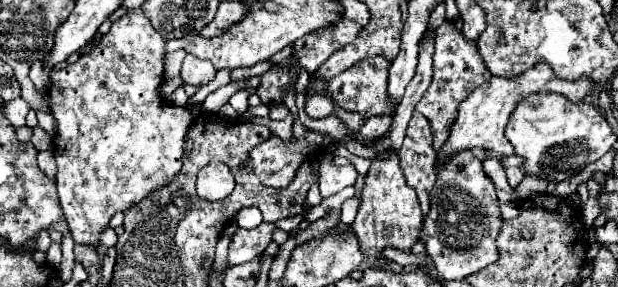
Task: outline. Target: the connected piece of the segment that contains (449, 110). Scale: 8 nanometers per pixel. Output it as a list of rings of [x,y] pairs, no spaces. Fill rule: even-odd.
[[[445,21],[437,33],[435,33],[435,53],[433,53],[433,81],[425,93],[425,97],[419,101],[419,105],[415,107],[421,115],[427,117],[427,121],[431,123],[431,131],[433,131],[433,149],[435,153],[439,153],[439,149],[445,145],[451,125],[457,117],[457,109],[461,105],[461,101],[467,99],[467,95],[477,87],[483,85],[483,81],[487,81],[491,77],[489,69],[485,67],[477,45],[471,41],[463,39],[463,33],[457,31],[453,27],[451,21]]]

